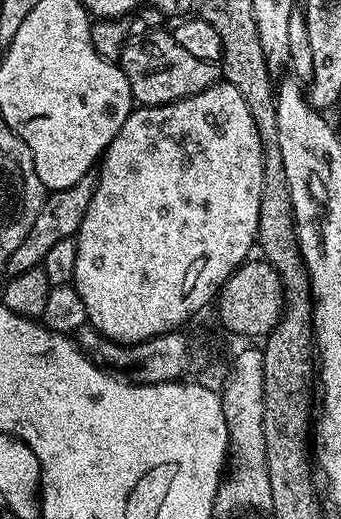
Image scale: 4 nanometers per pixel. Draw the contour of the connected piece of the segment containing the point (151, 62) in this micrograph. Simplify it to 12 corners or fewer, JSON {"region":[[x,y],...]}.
{"region":[[157,29],[119,58],[138,106],[187,99],[222,80]]}

